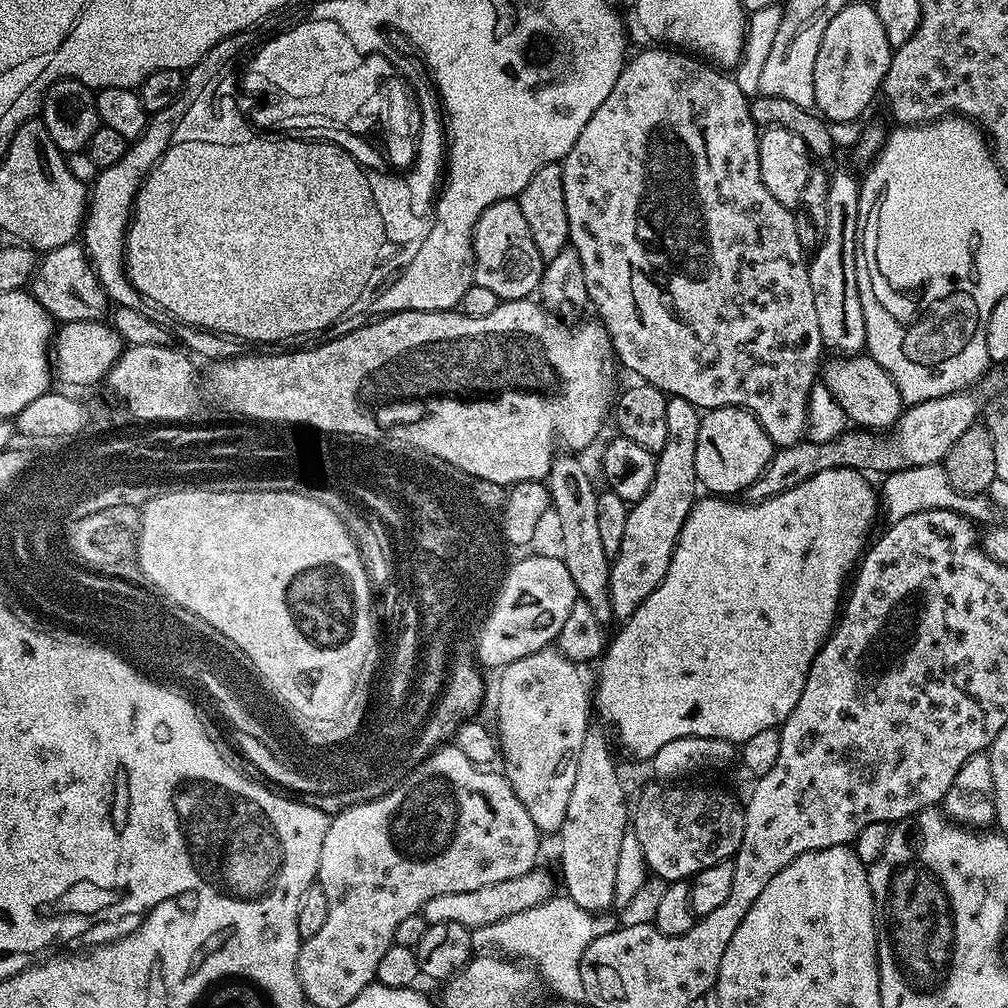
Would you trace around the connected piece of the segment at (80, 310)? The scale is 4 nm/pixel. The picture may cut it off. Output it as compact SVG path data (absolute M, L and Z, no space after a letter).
M73 242L58 246L39 257L36 271L32 274L30 291L53 321L69 324L83 320L104 320L110 312L110 301L92 269L83 243Z

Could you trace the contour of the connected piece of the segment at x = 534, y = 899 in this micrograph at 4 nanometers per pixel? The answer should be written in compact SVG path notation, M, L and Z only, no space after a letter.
M537 866L518 878L510 878L506 882L494 882L494 886L481 886L478 890L466 890L462 894L438 894L438 898L430 898L422 909L424 921L428 925L436 923L458 923L469 929L481 928L487 924L498 922L510 914L518 914L518 910L530 910L530 906L545 904L553 895L552 876Z

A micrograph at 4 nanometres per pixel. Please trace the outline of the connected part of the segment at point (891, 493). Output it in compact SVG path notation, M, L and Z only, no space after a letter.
M943 463L900 469L889 473L883 480L885 482L883 488L882 486L880 488L880 502L889 523L901 521L902 518L910 517L911 514L930 509L950 509L951 512L962 513L976 524L991 523L990 520L996 514L989 495L985 493L966 495L954 490Z

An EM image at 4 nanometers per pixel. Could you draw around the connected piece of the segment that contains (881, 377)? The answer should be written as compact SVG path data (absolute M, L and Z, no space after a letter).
M867 354L829 355L822 364L822 384L842 406L849 421L860 430L891 430L896 427L896 421L906 407L894 378Z

